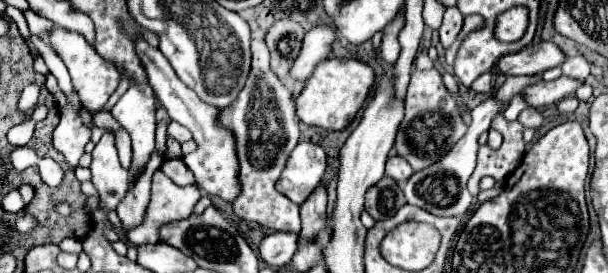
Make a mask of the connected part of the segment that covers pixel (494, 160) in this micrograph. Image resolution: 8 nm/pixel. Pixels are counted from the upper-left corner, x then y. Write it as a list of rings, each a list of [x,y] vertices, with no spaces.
[[[499,113],[493,119],[491,128],[503,135],[503,145],[497,150],[482,149],[482,145],[479,147],[477,165],[469,179],[469,191],[473,193],[473,197],[479,195],[481,177],[491,175],[495,181],[505,181],[507,175],[517,169],[525,151],[523,137],[519,137],[519,123],[510,123]]]

